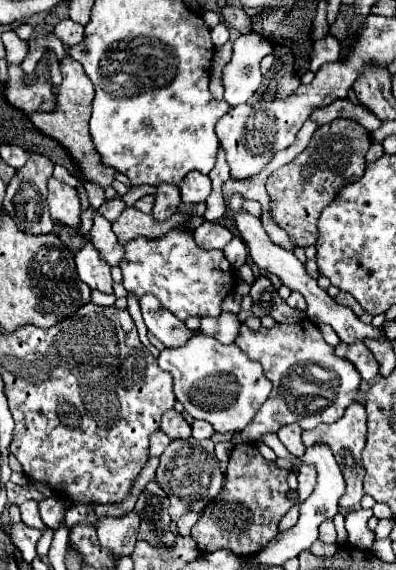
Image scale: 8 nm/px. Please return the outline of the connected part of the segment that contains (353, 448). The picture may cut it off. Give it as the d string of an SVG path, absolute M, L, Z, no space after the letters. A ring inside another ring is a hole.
M355 401L355 403L351 403L351 407L347 407L345 415L339 421L335 421L331 425L325 425L323 423L323 425L311 429L311 431L303 431L303 435L301 435L305 447L311 447L317 441L323 441L323 443L327 443L331 447L331 451L333 451L339 467L341 467L341 473L345 477L345 493L339 499L339 507L343 507L343 509L355 507L361 501L361 497L365 495L363 493L363 477L365 477L365 471L363 471L363 465L361 465L361 451L365 447L365 433L367 433L365 407Z

